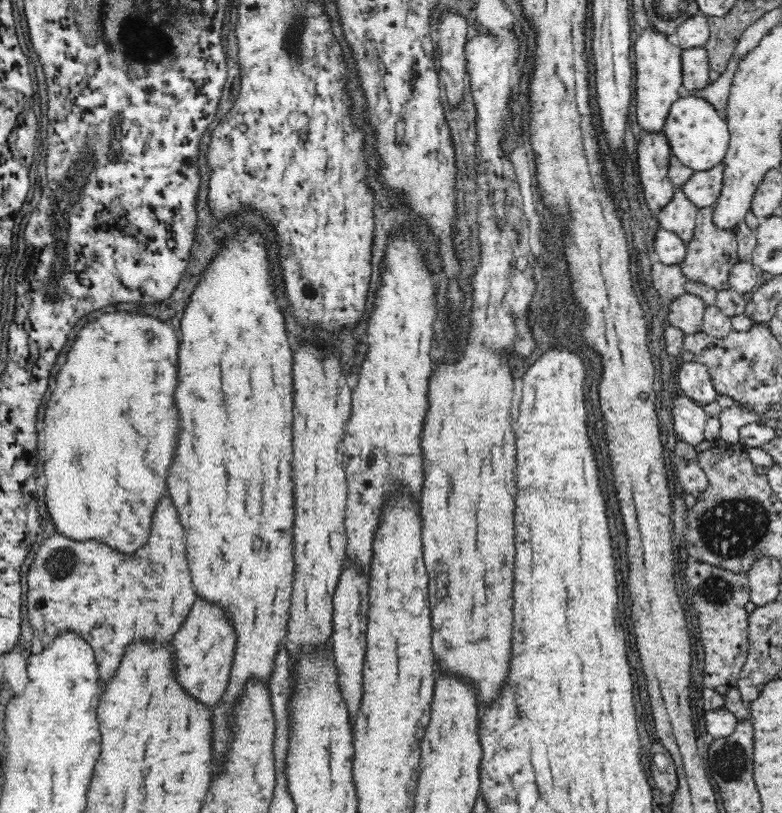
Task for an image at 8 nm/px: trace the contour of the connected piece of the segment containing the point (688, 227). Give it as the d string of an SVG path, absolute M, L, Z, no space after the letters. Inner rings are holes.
M680 187L673 200L657 213L660 228L674 232L686 244L693 240L696 228L698 208L686 198Z

